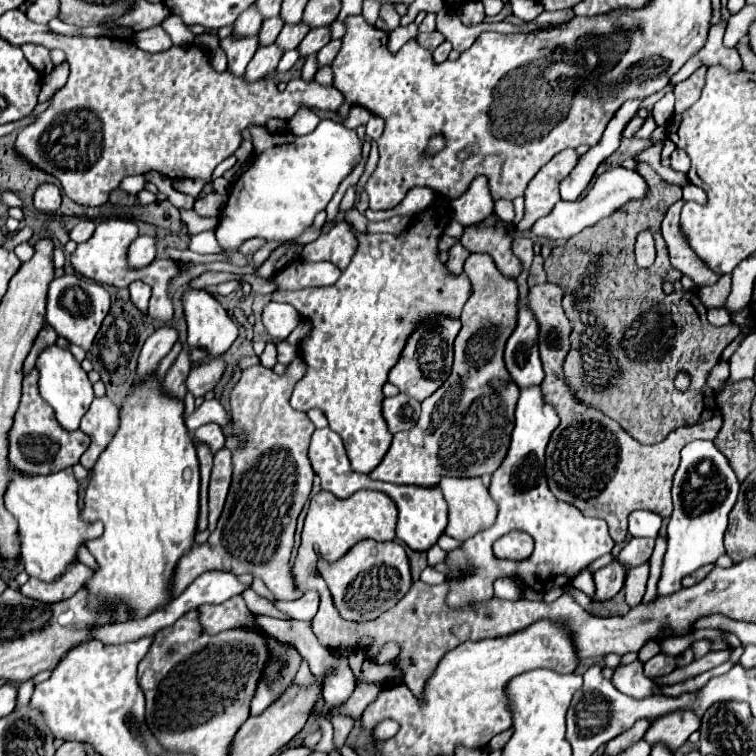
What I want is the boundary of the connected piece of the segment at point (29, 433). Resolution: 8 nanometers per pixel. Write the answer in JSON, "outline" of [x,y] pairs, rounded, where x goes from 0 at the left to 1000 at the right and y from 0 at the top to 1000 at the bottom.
{"outline":[[[41,489],[30,500],[30,526],[28,526],[28,537],[20,548],[20,561],[12,571],[12,585],[15,585],[12,587],[15,616],[22,619],[22,624],[46,630],[46,627],[70,627],[83,619],[99,616],[104,611],[107,601],[118,590],[118,577],[112,577],[110,571],[86,571],[75,561],[70,542],[52,524],[49,495],[46,495],[46,489]]]}

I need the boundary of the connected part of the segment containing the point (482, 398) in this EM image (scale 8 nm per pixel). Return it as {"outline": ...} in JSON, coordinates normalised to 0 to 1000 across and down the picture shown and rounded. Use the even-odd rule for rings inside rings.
{"outline":[[[623,336],[615,347],[615,362],[620,365],[626,376],[626,389],[610,413],[610,437],[599,452],[602,479],[597,487],[597,497],[589,503],[589,508],[578,519],[573,519],[557,534],[560,545],[557,545],[552,563],[546,569],[528,571],[520,577],[512,603],[488,627],[493,635],[573,646],[581,640],[583,630],[628,632],[639,627],[652,627],[663,616],[663,608],[668,608],[668,598],[673,593],[673,582],[679,571],[679,545],[687,529],[687,513],[676,503],[668,487],[665,460],[684,429],[687,384],[684,384],[681,370],[668,368],[657,357],[647,336]]]}

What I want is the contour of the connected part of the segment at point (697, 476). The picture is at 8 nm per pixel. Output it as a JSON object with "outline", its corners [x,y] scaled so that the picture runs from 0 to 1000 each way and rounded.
{"outline":[[[919,582],[911,585],[901,595],[901,614],[898,622],[890,630],[890,643],[888,643],[888,656],[890,656],[890,680],[885,685],[882,696],[882,730],[877,738],[877,759],[869,772],[872,788],[885,788],[888,783],[896,783],[901,778],[901,765],[909,762],[911,757],[919,757],[922,751],[933,746],[943,746],[954,733],[959,733],[956,725],[956,706],[962,701],[962,683],[975,661],[978,651],[978,635],[964,614],[964,608],[946,593],[943,585],[938,582]]]}

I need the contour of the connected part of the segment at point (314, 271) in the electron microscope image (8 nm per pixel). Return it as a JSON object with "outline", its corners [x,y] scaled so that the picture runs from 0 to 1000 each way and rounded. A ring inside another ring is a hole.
{"outline":[[[390,344],[372,360],[361,362],[369,384],[398,384],[406,378],[438,378],[451,357],[435,347],[401,347]]]}

